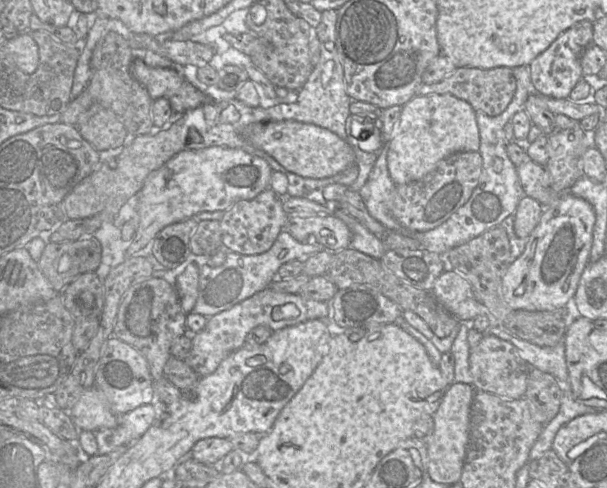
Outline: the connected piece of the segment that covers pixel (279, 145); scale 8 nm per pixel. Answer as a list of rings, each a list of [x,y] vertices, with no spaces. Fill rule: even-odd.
[[[294,120],[253,123],[243,131],[251,145],[263,150],[287,171],[305,178],[322,179],[339,174],[355,165],[353,147],[328,129]]]

